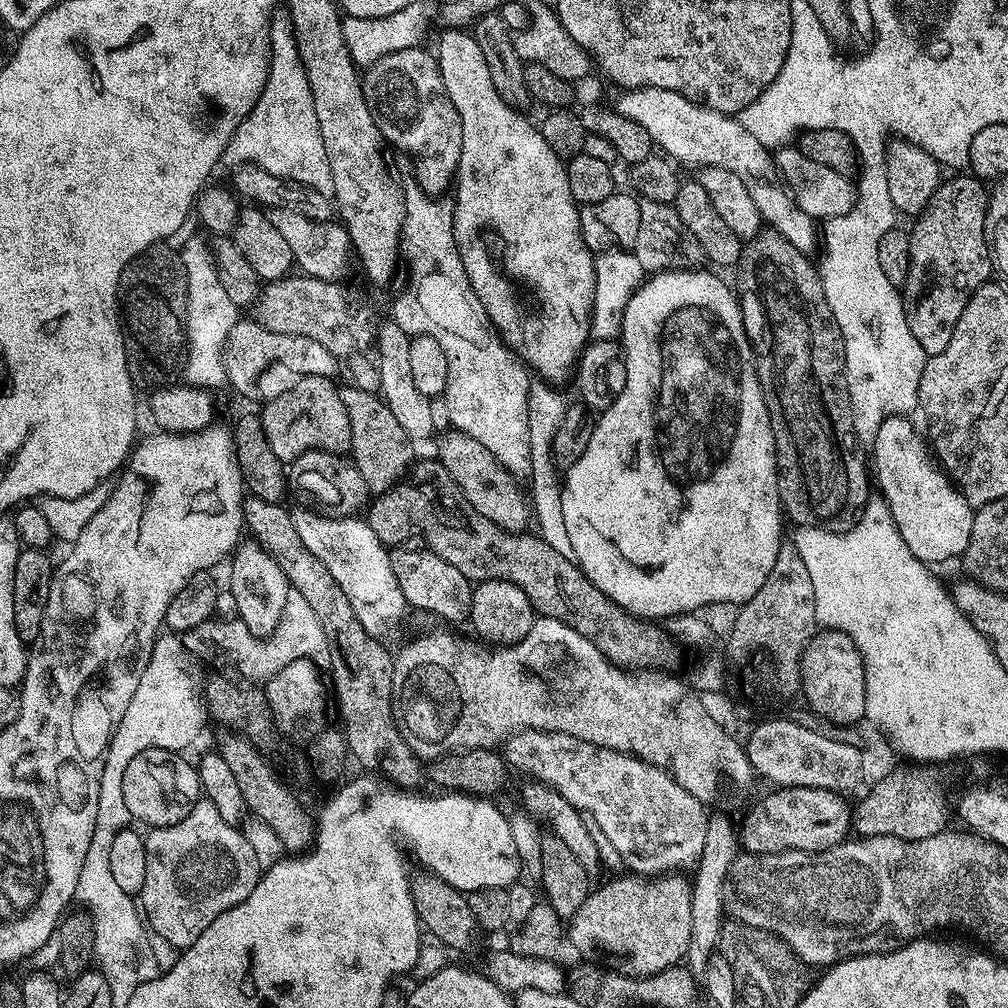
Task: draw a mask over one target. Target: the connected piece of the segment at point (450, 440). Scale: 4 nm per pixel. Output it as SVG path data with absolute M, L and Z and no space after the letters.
M448 430L439 438L441 440L434 453L435 459L446 466L450 478L454 478L466 502L470 502L470 506L474 506L474 510L478 510L482 518L490 518L490 522L502 526L506 531L524 532L527 524L528 527L530 524L529 507L525 501L523 504L513 476L496 461L494 454L490 454L490 450L482 446L482 442L470 438L470 434L465 432Z

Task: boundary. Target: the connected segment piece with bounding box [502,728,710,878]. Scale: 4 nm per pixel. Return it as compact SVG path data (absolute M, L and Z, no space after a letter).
M522 728L508 736L502 744L502 755L509 769L516 771L517 768L518 771L533 776L536 779L533 781L545 788L553 788L555 792L562 794L562 798L566 798L566 802L598 822L602 834L606 834L607 844L614 846L625 869L641 877L651 878L684 870L680 868L691 869L700 858L710 812L704 809L707 808L705 801L694 798L694 794L686 791L663 767L642 760L639 756L582 742L570 734L539 732L533 728Z

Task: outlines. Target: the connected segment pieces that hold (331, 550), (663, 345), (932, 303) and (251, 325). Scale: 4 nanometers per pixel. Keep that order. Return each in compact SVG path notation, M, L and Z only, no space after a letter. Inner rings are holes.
M314 510L309 512L292 512L294 530L298 530L298 538L306 545L306 550L330 570L334 582L342 586L342 594L350 598L350 606L354 606L354 614L358 622L371 636L379 637L380 632L392 628L406 612L404 595L398 587L398 578L394 578L394 570L390 570L389 549L368 524L367 519L347 516L341 520L332 516L321 516Z
M669 270L667 272L657 272L649 275L644 283L637 288L635 295L624 312L624 327L622 329L622 365L624 364L624 385L619 385L615 393L612 405L603 409L599 413L594 434L590 434L590 442L586 442L586 450L574 461L567 465L566 471L562 476L564 489L562 490L562 514L566 521L566 531L570 533L570 546L572 547L572 556L574 557L580 569L584 571L584 576L591 584L598 586L602 594L610 597L615 604L622 606L632 616L639 616L653 622L663 621L665 618L674 616L683 616L685 612L699 613L700 608L707 604L733 604L739 606L745 604L758 590L762 590L762 582L770 578L770 570L774 570L774 562L778 558L778 550L782 543L780 537L780 516L782 520L782 505L780 495L778 494L778 472L776 470L776 443L774 434L770 426L770 414L764 401L764 395L760 389L760 379L756 373L756 362L752 354L752 343L748 341L748 335L744 329L744 319L737 293L731 287L728 288L716 276L711 276L708 272L680 272L681 270Z
M956 174L953 180L945 179L936 188L930 202L919 216L915 217L913 228L910 228L910 266L902 285L904 297L904 317L910 326L910 334L918 338L918 346L922 346L925 357L942 354L950 342L950 334L954 334L954 326L958 318L962 318L962 310L966 310L966 302L980 289L989 283L993 275L994 265L988 247L988 237L984 234L984 212L988 208L989 189L985 181L977 180L971 174Z
M237 319L234 330L230 330L228 342L224 347L224 374L227 383L232 383L232 388L240 396L245 396L248 400L260 400L267 402L273 400L278 394L286 394L302 378L307 376L330 376L335 377L336 364L338 368L338 357L330 354L326 346L319 342L314 342L314 338L302 338L294 334L274 334L274 330L266 330L264 325L257 324L253 319ZM268 371L272 371L272 376L264 376Z

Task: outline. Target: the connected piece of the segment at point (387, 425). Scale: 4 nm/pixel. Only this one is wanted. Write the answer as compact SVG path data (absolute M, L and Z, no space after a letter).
M353 386L340 388L340 397L350 414L350 434L352 435L352 451L350 458L371 495L384 496L415 463L414 442L398 426L394 414L390 414L390 406L386 406L383 399L375 392L367 392Z

